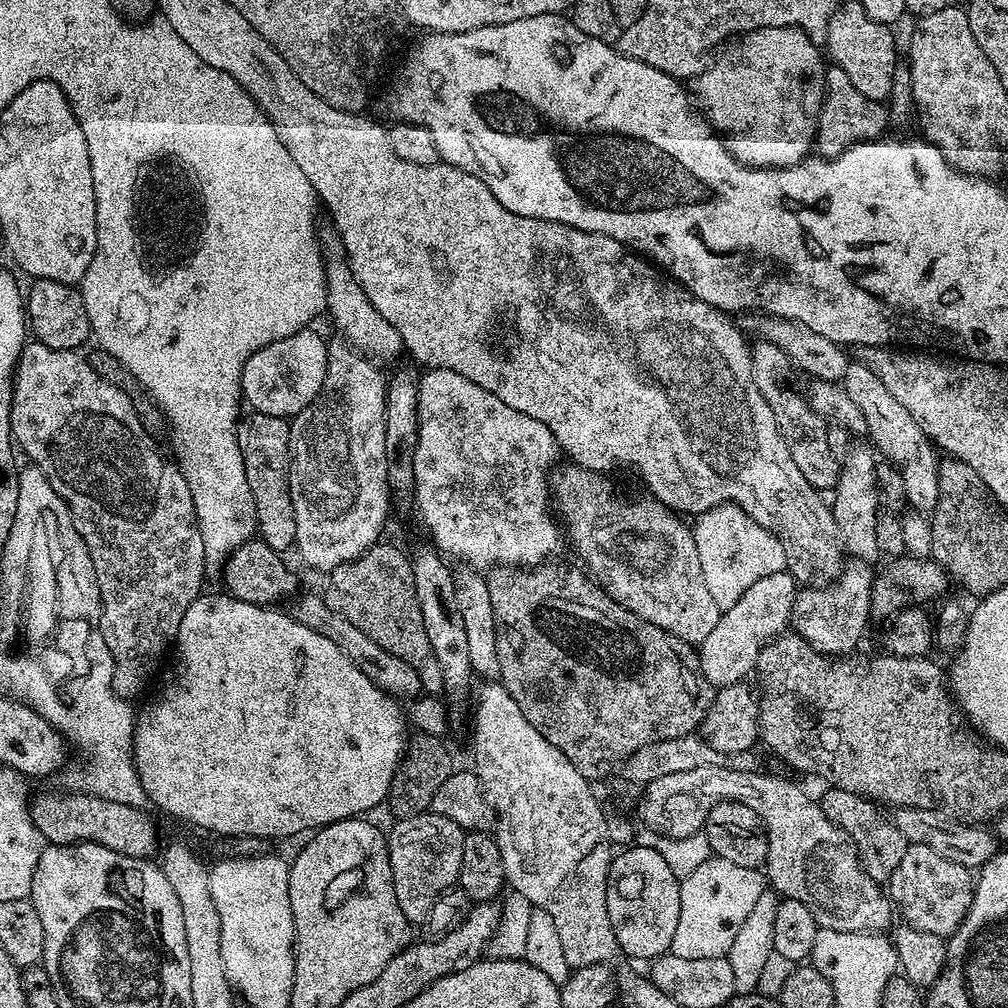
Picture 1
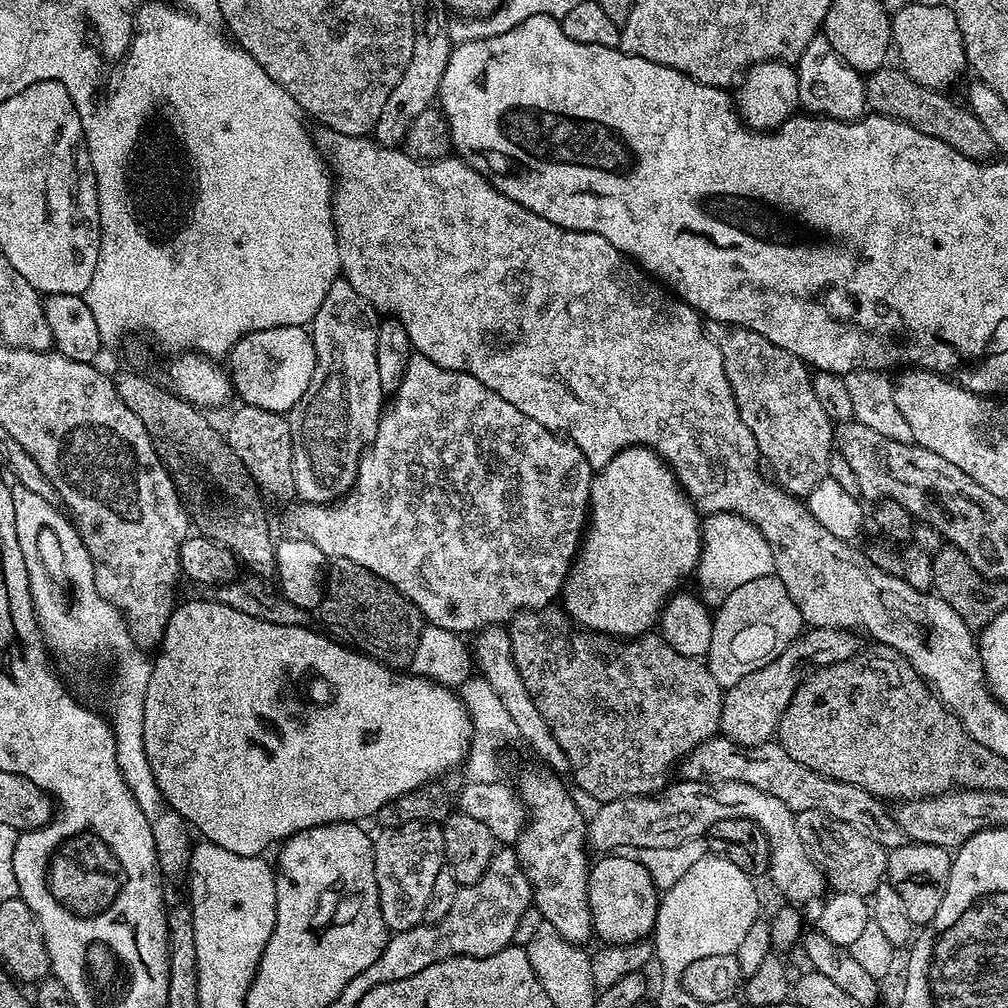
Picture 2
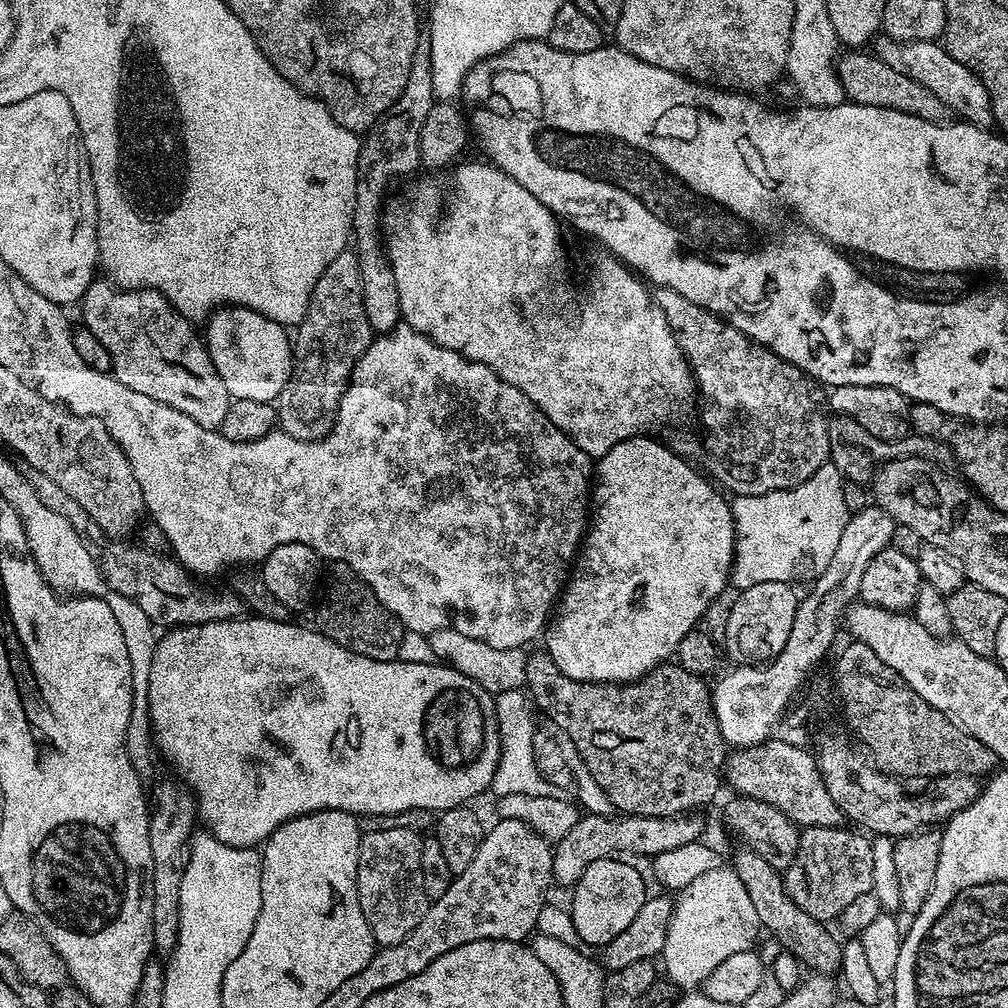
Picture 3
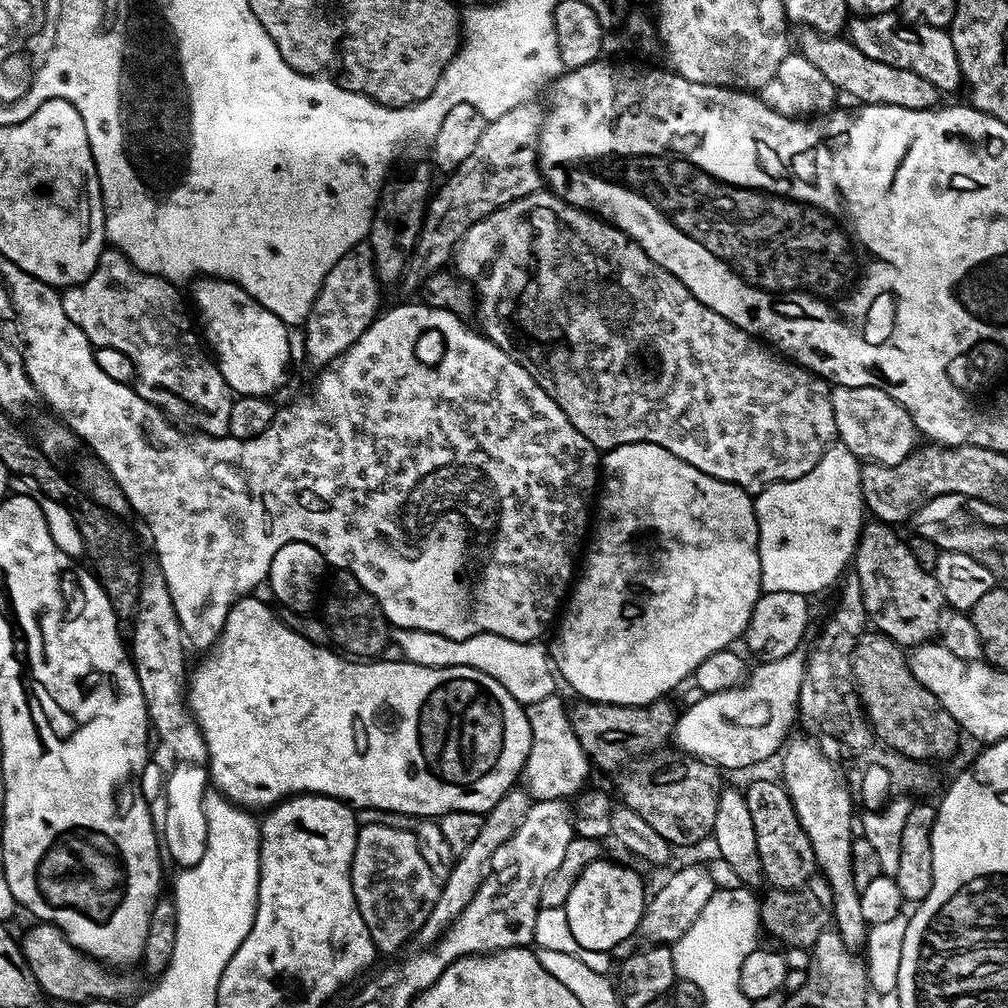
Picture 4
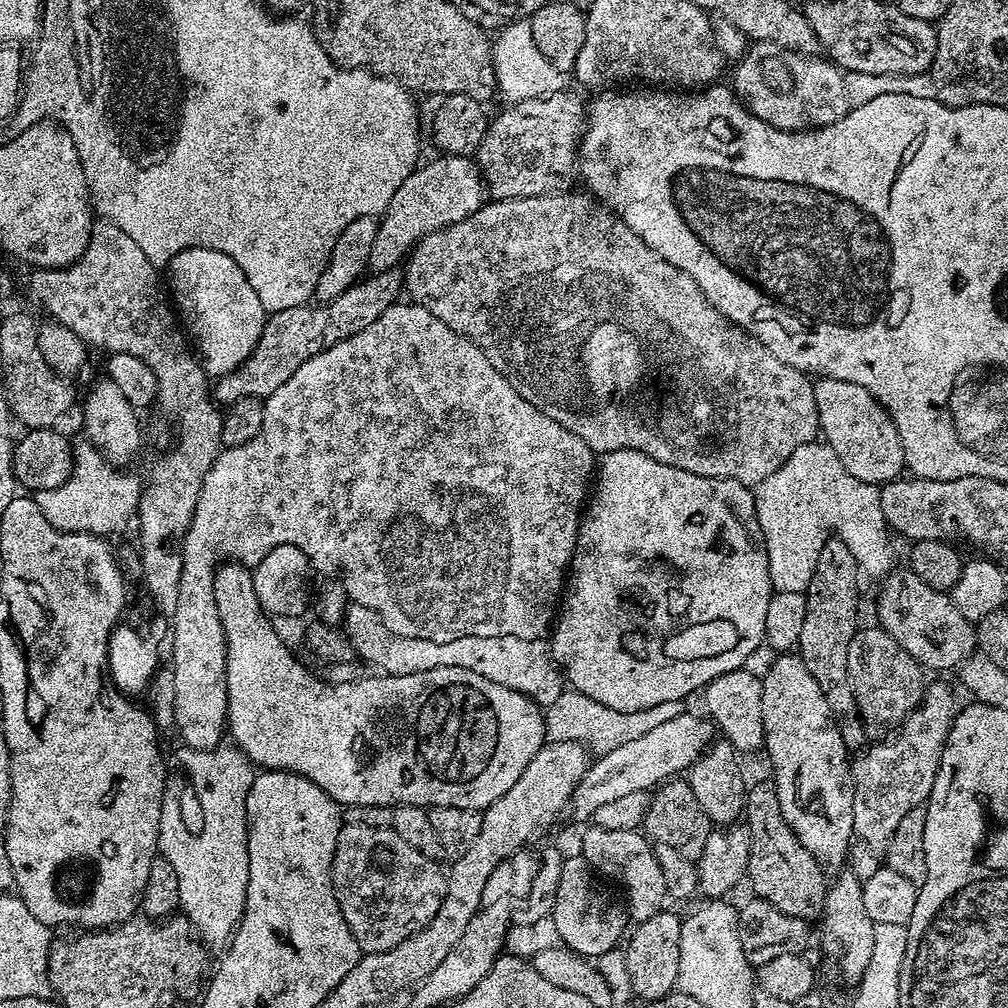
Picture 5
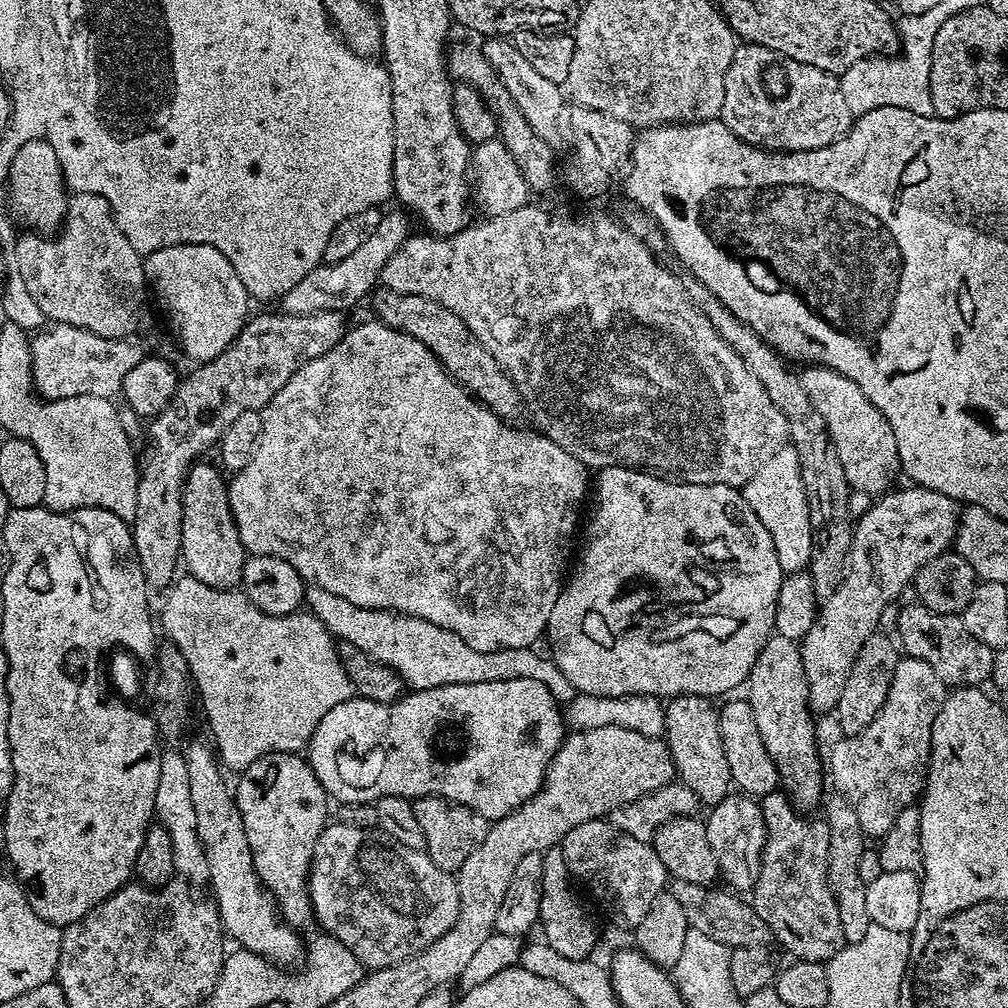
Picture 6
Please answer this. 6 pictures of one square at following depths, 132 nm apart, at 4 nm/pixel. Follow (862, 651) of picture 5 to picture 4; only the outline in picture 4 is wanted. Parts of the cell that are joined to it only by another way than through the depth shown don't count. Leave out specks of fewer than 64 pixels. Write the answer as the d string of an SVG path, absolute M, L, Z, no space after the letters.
M875 630L865 631L852 651L852 677L856 679L856 690L860 693L860 702L864 705L868 723L872 725L873 732L885 748L891 748L893 752L899 752L900 755L917 762L944 760L955 754L956 747L960 744L960 736L962 737L960 725L954 718L950 718L938 698L934 698L934 694L930 694L930 690L926 690L926 686L922 686L914 678L914 674L908 669L901 645L894 643L889 636Z

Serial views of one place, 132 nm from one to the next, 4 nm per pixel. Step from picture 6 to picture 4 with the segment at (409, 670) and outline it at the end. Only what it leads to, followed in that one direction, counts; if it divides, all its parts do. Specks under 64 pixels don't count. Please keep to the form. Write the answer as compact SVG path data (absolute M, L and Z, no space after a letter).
M413 628L393 629L390 634L393 645L398 646L401 657L414 664L426 665L431 668L446 666L470 666L489 674L495 681L506 687L508 695L522 705L553 695L558 685L556 674L551 663L547 647L539 641L520 643L517 640L502 638L496 634L480 634L473 638L450 639L444 635L432 634L429 631L418 631Z

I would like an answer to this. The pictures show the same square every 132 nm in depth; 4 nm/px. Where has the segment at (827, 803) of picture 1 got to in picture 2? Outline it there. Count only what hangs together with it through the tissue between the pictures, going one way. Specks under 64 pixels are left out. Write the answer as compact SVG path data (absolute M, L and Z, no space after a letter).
M802 810L796 813L796 829L805 846L820 844L822 851L832 855L832 860L823 861L822 871L827 887L833 893L845 892L868 898L880 884L885 883L888 852L866 834L858 834L858 830L839 824L837 820L818 810Z

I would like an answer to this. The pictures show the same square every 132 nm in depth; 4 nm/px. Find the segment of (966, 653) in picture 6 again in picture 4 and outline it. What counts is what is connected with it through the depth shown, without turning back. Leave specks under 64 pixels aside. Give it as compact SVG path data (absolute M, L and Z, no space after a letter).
M868 522L861 527L860 541L856 543L854 557L854 569L856 568L856 580L864 611L867 619L874 623L875 631L889 636L894 643L901 646L915 646L929 643L939 633L940 613L945 611L944 595L940 593L940 587L935 575L929 569L923 568L908 549L907 539L896 537L897 529L888 523Z

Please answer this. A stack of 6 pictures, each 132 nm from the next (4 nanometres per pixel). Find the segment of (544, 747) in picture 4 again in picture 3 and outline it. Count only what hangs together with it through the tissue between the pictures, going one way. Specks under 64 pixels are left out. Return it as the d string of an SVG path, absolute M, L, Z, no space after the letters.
M512 689L497 695L495 702L496 717L500 727L500 761L498 762L498 770L492 779L491 795L494 794L493 797L496 798L506 794L534 794L542 798L561 796L562 789L556 784L551 784L532 765L532 735L536 732L536 724L532 721L534 708L529 697L523 691Z

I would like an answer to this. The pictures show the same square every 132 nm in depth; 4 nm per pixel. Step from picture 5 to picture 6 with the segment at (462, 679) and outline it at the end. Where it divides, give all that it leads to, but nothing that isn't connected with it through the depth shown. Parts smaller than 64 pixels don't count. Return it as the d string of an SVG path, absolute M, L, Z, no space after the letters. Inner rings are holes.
M197 462L193 464L184 483L180 555L187 575L193 576L198 582L206 582L206 586L232 590L243 581L246 553L238 534L238 528L232 517L232 507L228 501L228 486L225 473L215 463L213 463L214 465L204 463ZM510 678L506 681L473 682L469 685L442 685L432 689L418 689L401 695L392 704L383 704L368 700L364 696L353 695L352 699L334 706L330 714L318 722L314 734L308 739L306 759L314 770L318 782L333 801L341 800L344 804L368 804L386 798L387 796L401 796L415 801L421 796L440 796L444 800L453 800L456 804L466 806L478 814L485 816L490 822L500 820L506 814L518 810L532 797L542 785L544 775L548 772L548 763L560 748L560 743L566 735L566 725L561 705L551 696L550 690L532 678Z

